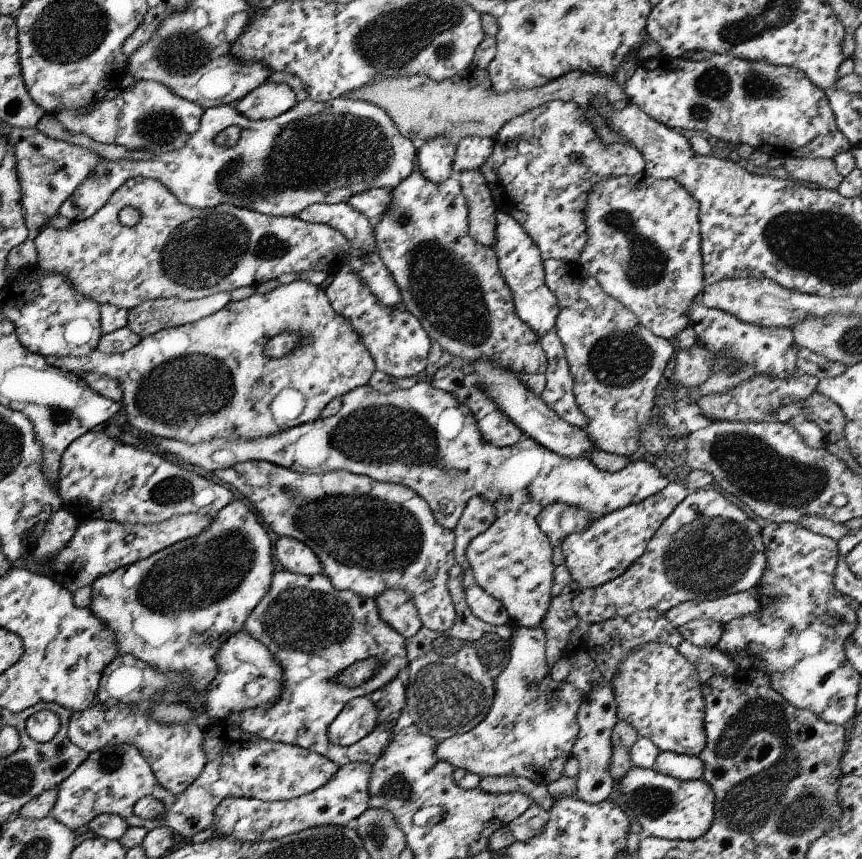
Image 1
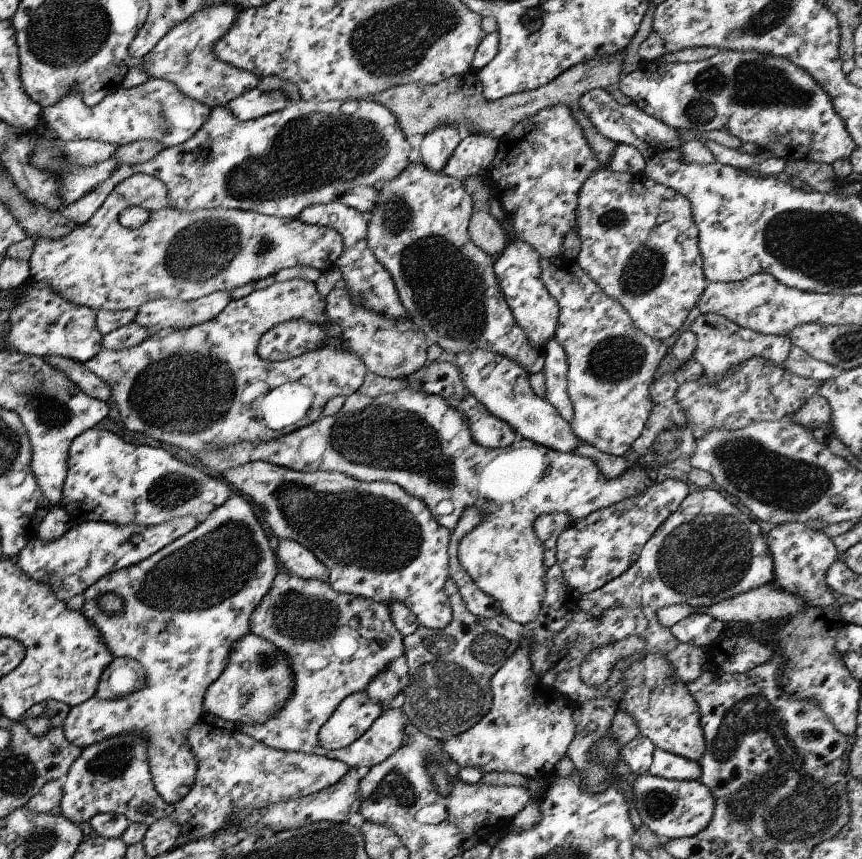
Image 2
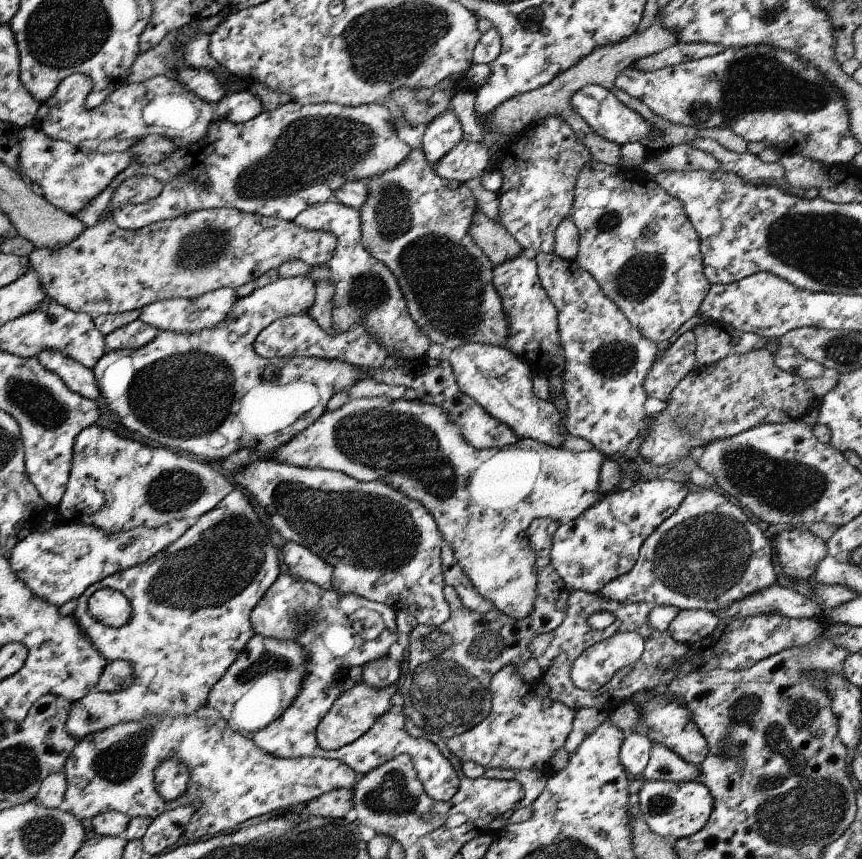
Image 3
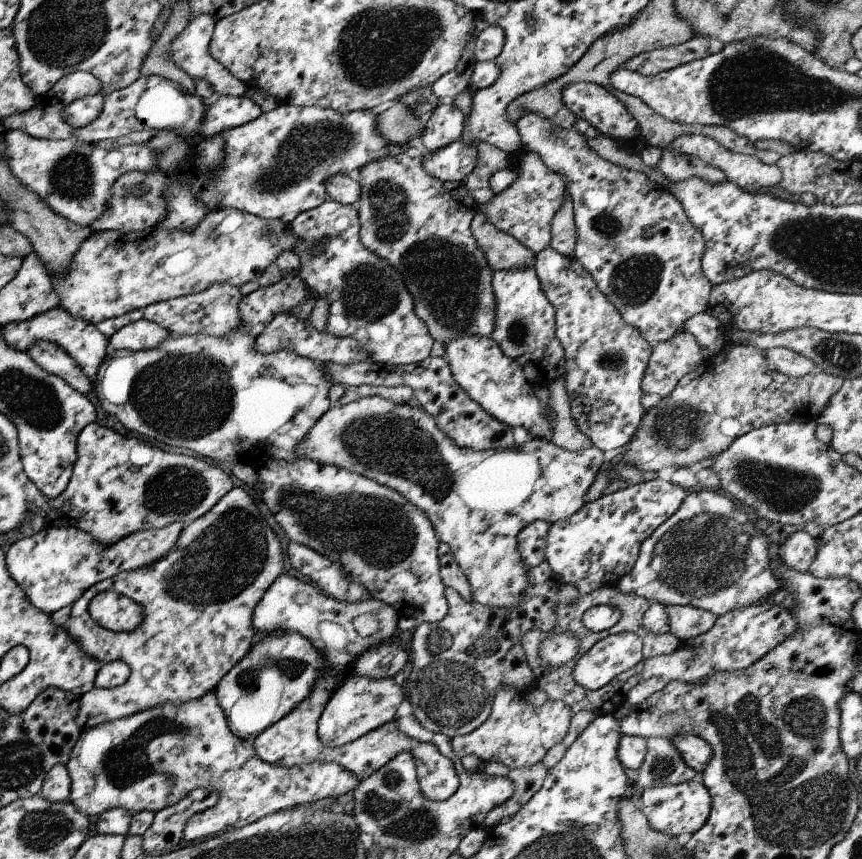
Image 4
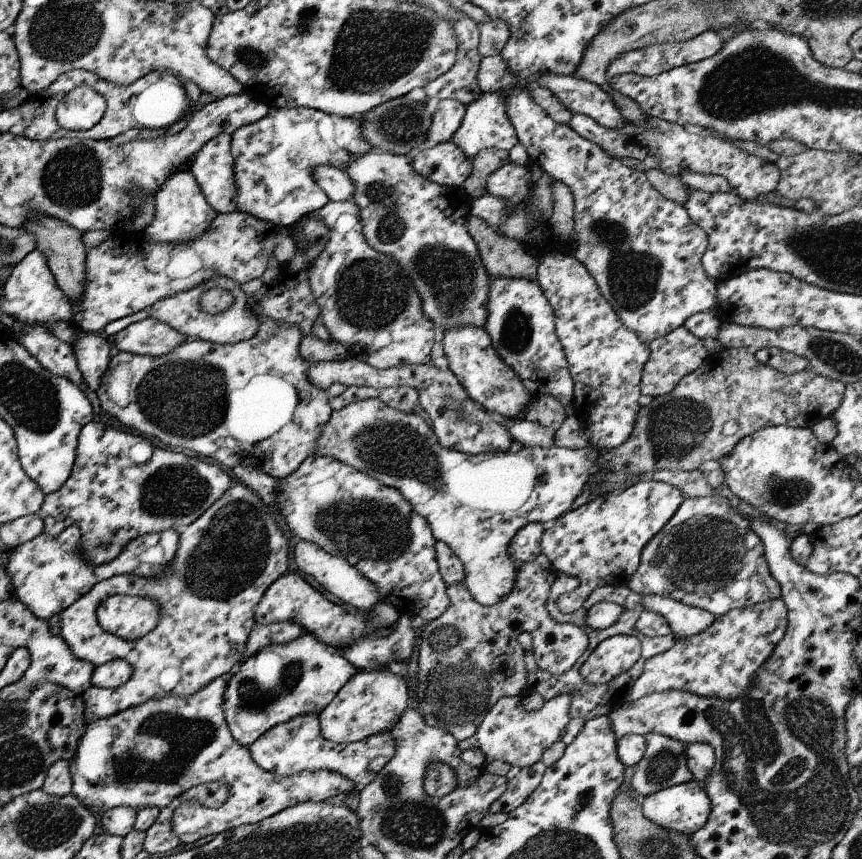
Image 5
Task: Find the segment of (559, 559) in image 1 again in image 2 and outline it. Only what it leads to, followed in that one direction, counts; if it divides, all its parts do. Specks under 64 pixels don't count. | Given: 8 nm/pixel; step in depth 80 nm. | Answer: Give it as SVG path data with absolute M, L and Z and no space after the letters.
M545 513L540 514L534 520L535 534L540 538L544 548L544 566L549 568L556 563L556 540L563 530L567 529L573 519L569 513Z

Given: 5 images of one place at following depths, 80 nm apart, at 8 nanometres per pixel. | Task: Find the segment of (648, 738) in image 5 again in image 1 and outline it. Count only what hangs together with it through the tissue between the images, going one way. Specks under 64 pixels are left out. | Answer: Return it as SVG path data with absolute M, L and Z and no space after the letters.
M661 751L654 761L653 768L663 775L681 781L702 779L703 757L697 755L677 755Z

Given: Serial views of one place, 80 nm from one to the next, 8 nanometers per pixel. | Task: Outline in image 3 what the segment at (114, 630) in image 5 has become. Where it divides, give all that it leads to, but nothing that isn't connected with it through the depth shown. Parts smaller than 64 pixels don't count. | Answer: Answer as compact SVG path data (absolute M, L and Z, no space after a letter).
M99 589L88 598L88 613L102 625L115 627L124 625L130 617L129 601L112 589Z

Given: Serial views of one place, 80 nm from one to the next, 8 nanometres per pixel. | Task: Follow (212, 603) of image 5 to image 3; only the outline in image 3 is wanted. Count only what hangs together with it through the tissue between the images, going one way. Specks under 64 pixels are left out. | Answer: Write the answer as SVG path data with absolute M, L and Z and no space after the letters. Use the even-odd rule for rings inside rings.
M235 487L227 496L224 496L210 511L202 514L198 519L193 521L192 525L179 537L175 542L169 544L166 549L158 552L155 557L148 558L141 564L120 570L115 574L102 578L99 582L93 583L88 586L75 600L76 607L72 612L73 618L76 620L78 627L82 630L82 633L89 637L91 644L99 654L102 654L108 661L115 659L123 659L129 661L132 664L132 670L134 672L134 679L132 683L125 687L123 690L117 690L116 693L98 693L97 689L93 688L89 690L83 698L72 702L69 707L68 717L65 721L65 730L69 736L76 739L76 742L81 742L85 737L90 734L105 730L106 728L115 726L117 723L135 722L144 719L145 717L171 717L175 718L179 716L189 716L193 714L197 709L200 709L206 702L206 698L210 688L221 678L222 674L225 674L225 670L231 666L231 663L237 658L237 654L244 648L245 642L249 640L254 634L252 631L249 615L253 607L261 600L261 597L265 594L265 591L275 582L277 576L279 576L279 560L277 560L277 550L273 548L269 537L267 536L267 529L259 521L259 518L253 511L251 504L249 503L250 497L241 489ZM99 589L112 589L115 592L121 592L121 594L129 601L131 609L130 617L124 625L115 627L102 625L101 622L95 620L88 613L88 598L93 592Z

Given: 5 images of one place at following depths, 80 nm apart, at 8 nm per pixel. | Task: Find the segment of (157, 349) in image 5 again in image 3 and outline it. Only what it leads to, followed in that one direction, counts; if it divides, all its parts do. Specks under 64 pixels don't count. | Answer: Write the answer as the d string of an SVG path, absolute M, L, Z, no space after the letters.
M139 319L120 326L104 336L104 345L108 353L121 349L136 349L149 342L159 331L143 324Z

